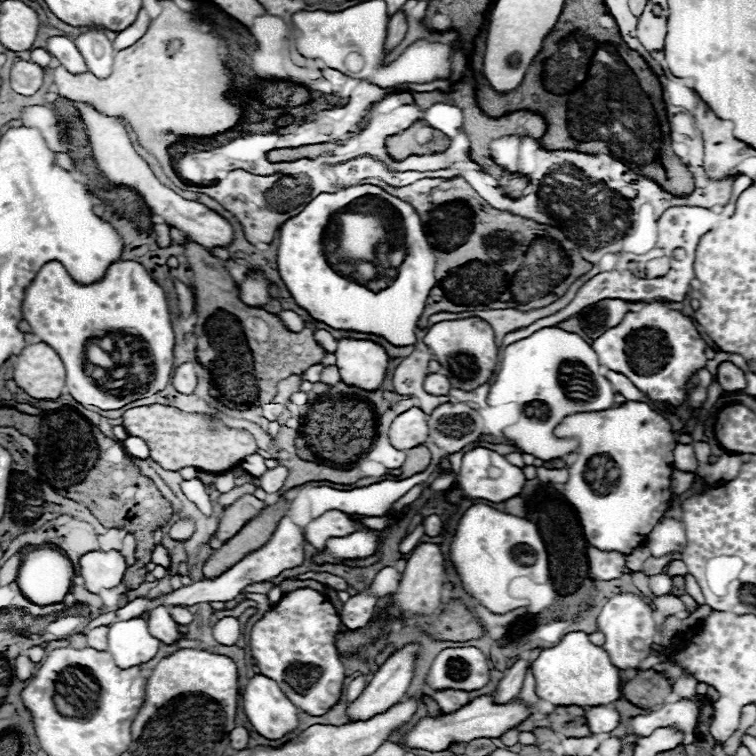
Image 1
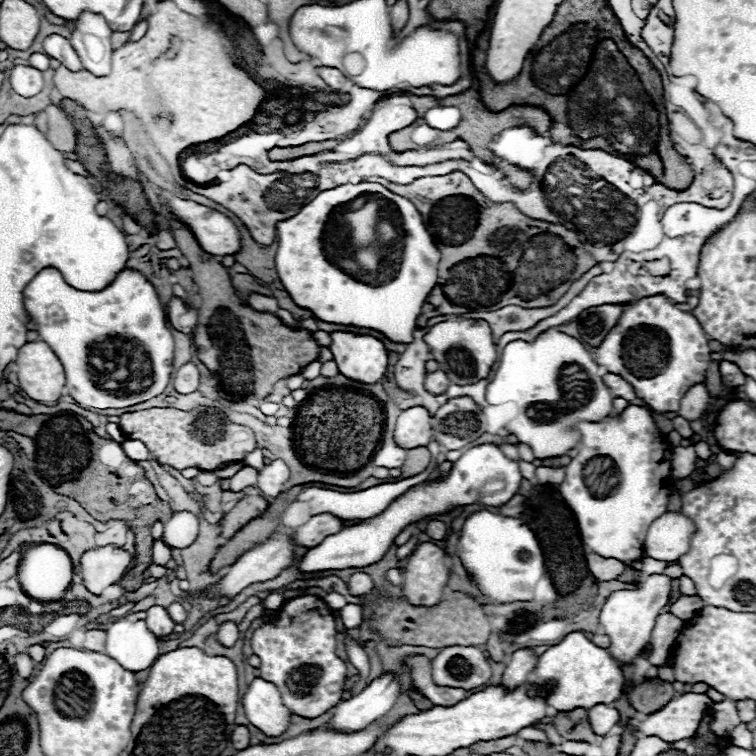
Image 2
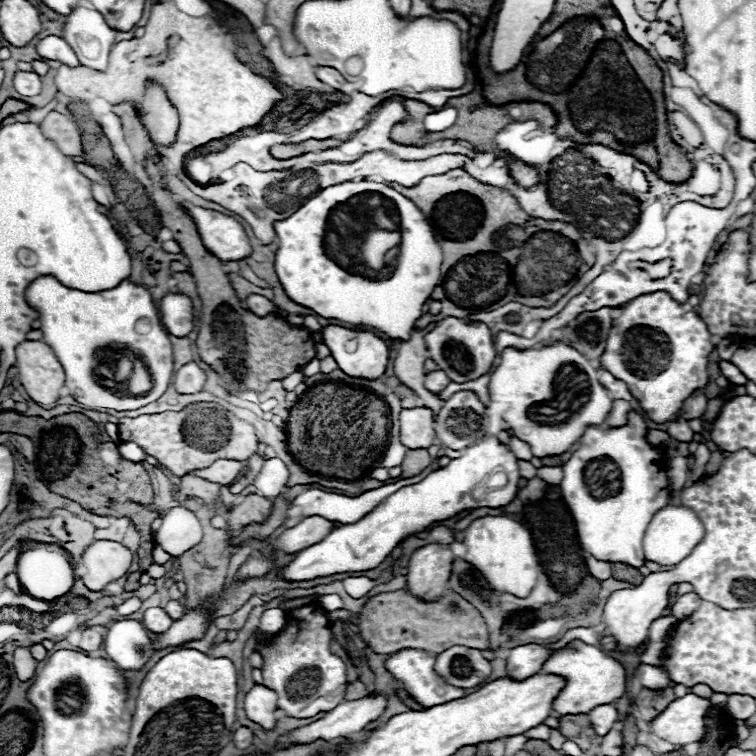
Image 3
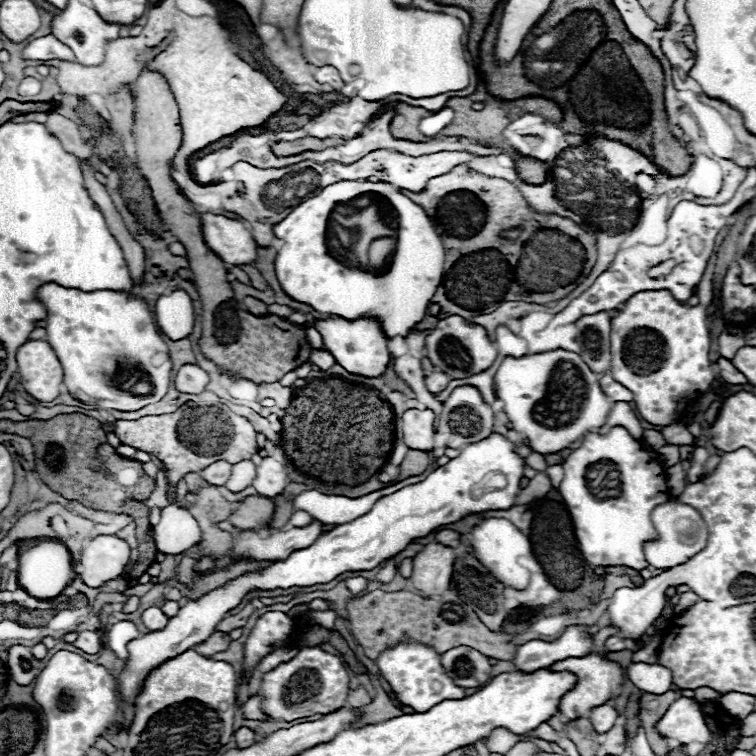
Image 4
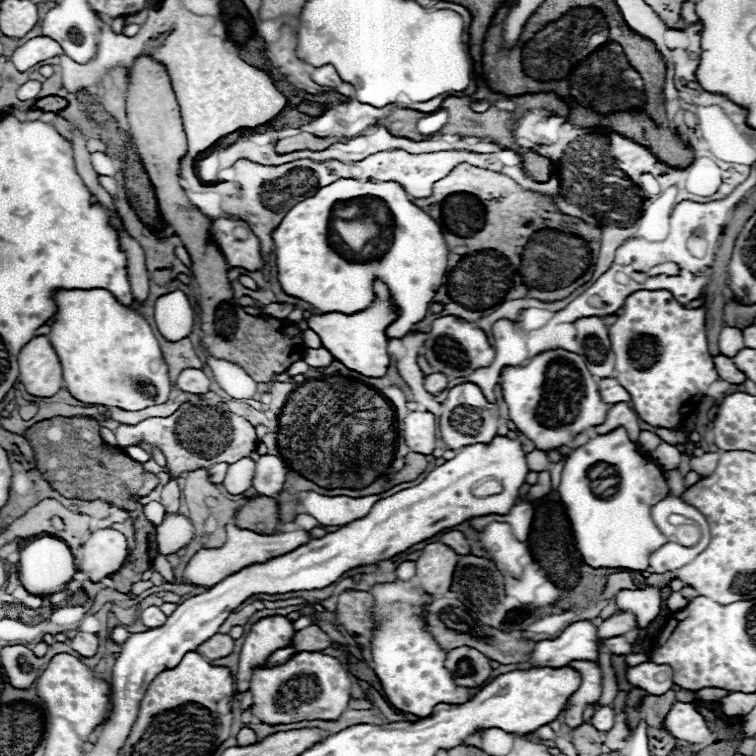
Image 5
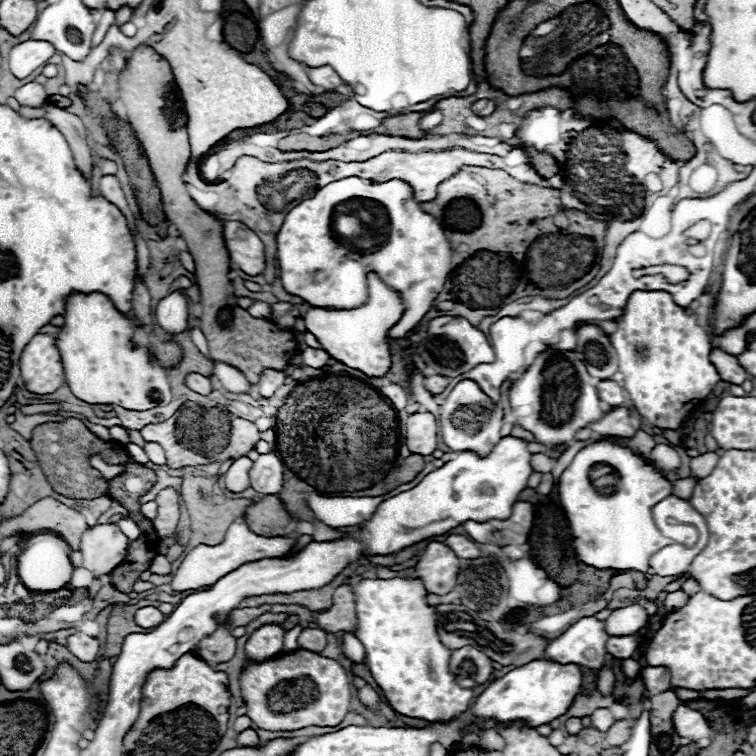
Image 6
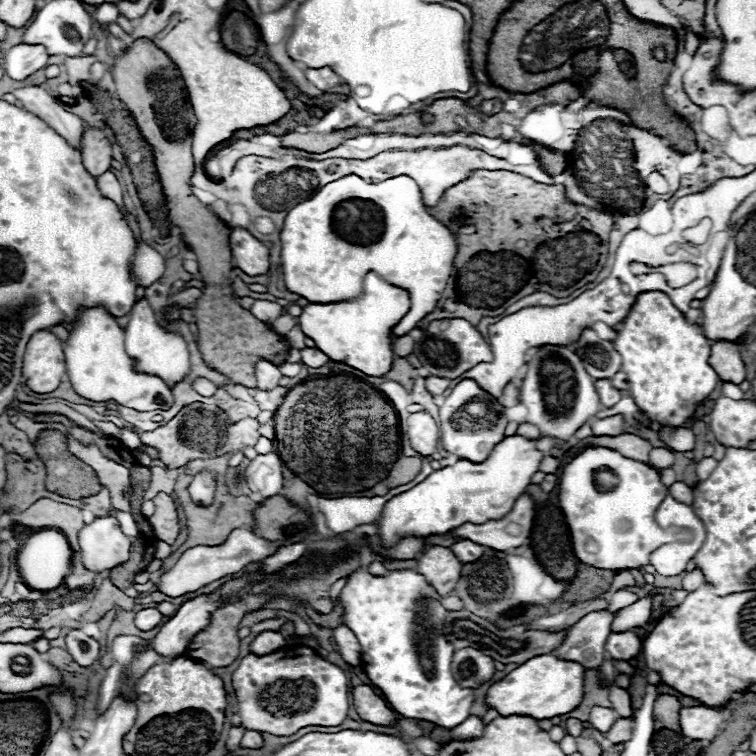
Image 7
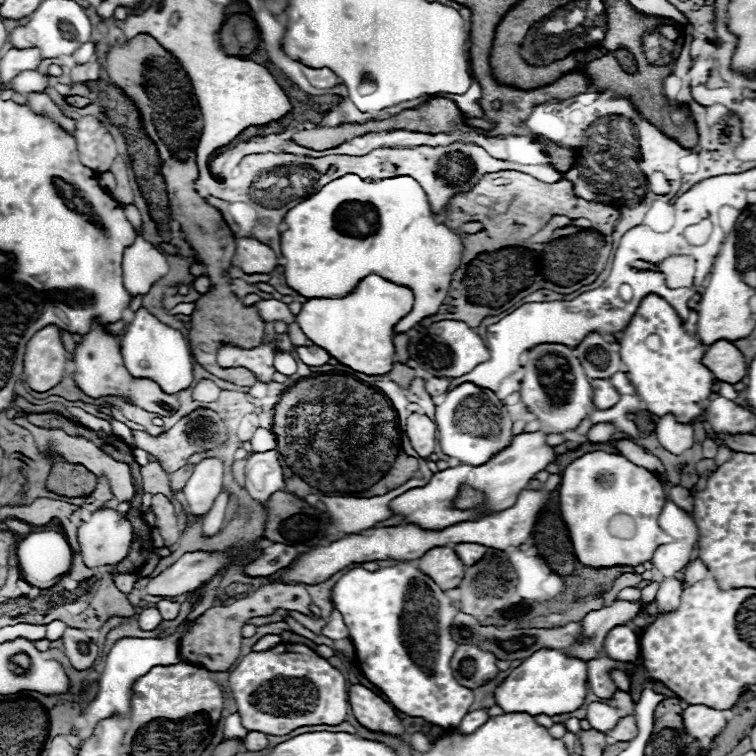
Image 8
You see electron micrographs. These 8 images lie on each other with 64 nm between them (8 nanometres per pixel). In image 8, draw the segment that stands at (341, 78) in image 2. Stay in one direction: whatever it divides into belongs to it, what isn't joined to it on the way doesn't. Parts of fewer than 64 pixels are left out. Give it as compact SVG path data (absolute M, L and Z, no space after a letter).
M304 68L304 74L310 80L310 84L320 90L328 90L342 82L330 68Z

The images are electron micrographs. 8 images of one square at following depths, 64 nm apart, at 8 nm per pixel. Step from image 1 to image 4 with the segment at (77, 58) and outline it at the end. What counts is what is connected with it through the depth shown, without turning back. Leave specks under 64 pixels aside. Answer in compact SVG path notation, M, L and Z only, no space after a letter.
M42 36L32 40L26 50L24 50L24 58L34 58L34 60L68 60L74 62L74 54L70 52L70 48L66 48L66 44L62 44L58 38L54 36Z

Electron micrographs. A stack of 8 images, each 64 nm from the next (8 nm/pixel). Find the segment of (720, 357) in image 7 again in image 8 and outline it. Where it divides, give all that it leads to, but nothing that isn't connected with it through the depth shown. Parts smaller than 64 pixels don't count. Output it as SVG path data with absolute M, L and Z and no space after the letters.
M718 340L708 346L706 356L702 360L720 382L730 382L736 384L746 376L746 362L740 350L728 342L728 340Z

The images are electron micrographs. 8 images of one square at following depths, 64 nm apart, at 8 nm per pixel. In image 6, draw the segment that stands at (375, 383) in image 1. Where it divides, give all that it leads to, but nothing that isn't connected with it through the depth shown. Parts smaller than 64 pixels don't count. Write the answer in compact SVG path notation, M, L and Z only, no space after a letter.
M374 272L368 274L368 302L352 310L328 310L310 308L304 316L306 330L312 332L320 346L338 362L348 368L360 370L370 378L380 378L390 370L390 342L388 330L402 318L404 306L400 296L384 284Z

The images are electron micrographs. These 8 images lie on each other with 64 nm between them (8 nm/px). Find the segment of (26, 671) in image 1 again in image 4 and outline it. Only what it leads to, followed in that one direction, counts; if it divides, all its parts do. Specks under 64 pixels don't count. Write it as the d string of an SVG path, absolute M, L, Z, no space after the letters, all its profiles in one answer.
M12 646L8 650L8 668L10 668L10 674L22 686L30 684L38 676L38 672L40 672L38 664L40 664L40 660L36 660L30 654L30 648L26 648L26 646Z

